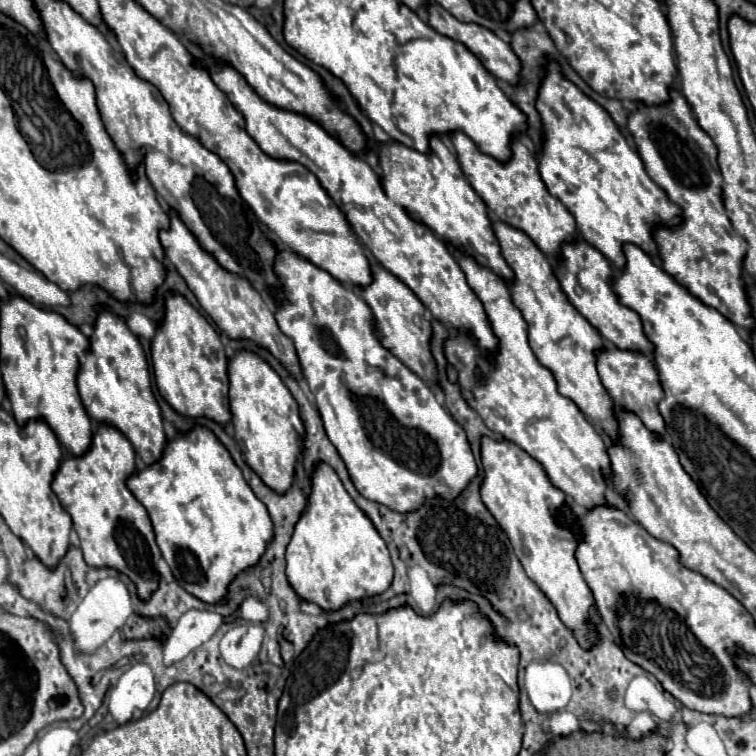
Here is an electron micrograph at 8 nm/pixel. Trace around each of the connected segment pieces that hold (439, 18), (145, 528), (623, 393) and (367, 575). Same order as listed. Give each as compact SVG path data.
M435 1L429 3L427 13L429 13L429 25L431 25L433 29L437 29L441 35L445 35L445 37L449 37L449 39L453 39L453 41L463 43L463 45L483 63L483 67L485 67L489 73L493 73L497 79L501 79L501 81L505 81L505 83L509 83L509 85L517 85L517 83L519 83L521 61L519 61L519 57L511 51L511 45L509 45L509 43L501 41L493 31L489 31L489 29L485 29L485 27L481 27L481 25L477 25L477 23L457 21L449 11L445 11L445 9L443 9L439 3L435 3Z
M99 425L89 451L83 457L69 457L61 463L53 481L53 491L73 519L73 529L81 539L87 565L117 569L135 583L137 597L149 601L159 587L157 561L161 559L161 551L155 543L145 507L125 485L127 475L135 475L135 471L137 463L131 443L117 429Z
M603 349L597 353L597 371L615 407L635 413L637 417L641 417L641 421L651 433L663 435L663 417L657 411L657 403L659 399L663 399L663 387L659 383L659 373L655 371L655 361L651 355L643 355L635 351Z
M319 463L311 481L311 495L307 499L305 513L295 525L293 539L287 547L287 581L299 599L319 605L323 611L337 611L351 601L361 601L363 597L373 597L383 593L393 579L393 565L389 551L381 535L375 531L367 515L355 505L355 501L345 491L337 473L327 465Z

